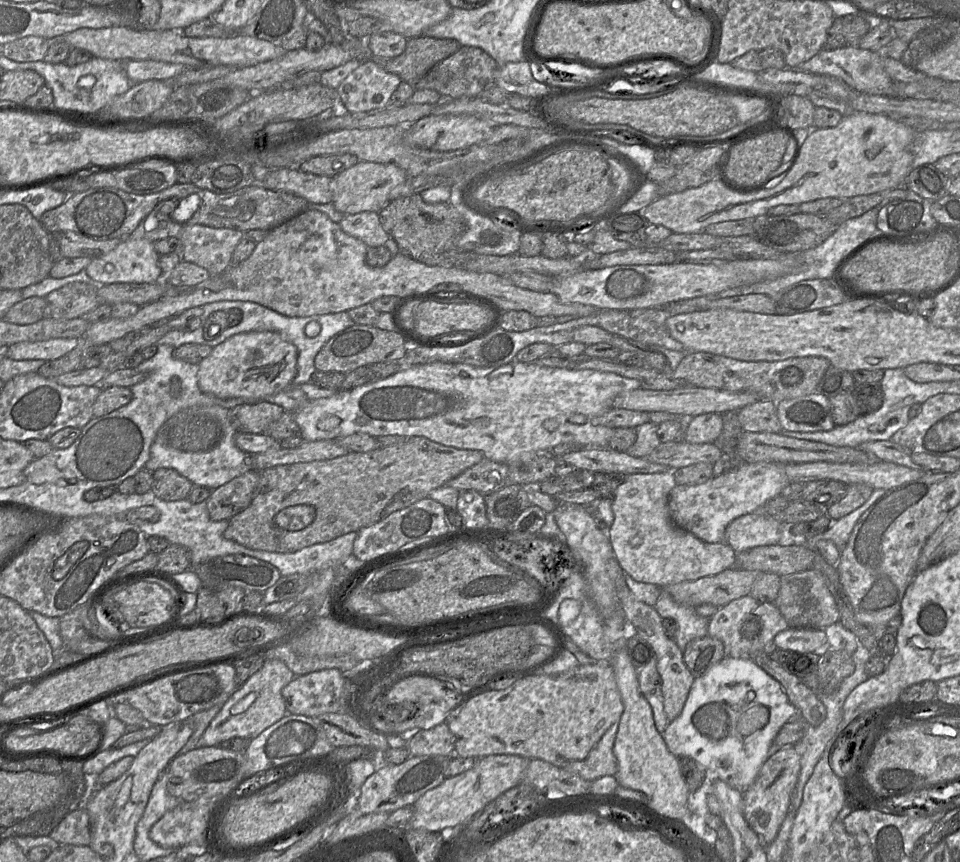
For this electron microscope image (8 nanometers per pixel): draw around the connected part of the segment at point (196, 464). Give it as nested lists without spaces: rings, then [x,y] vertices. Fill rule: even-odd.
[[[195,406],[170,417],[158,430],[145,469],[174,469],[193,485],[214,490],[251,470],[250,456],[235,443],[238,431],[230,421],[230,411],[221,406]]]

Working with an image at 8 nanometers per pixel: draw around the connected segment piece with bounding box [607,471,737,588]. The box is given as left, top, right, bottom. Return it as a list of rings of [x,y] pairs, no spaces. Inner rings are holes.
[[[673,471],[631,474],[621,476],[621,482],[612,497],[611,507],[614,521],[608,527],[608,538],[622,570],[638,582],[654,584],[662,588],[685,581],[694,581],[706,576],[714,576],[736,566],[737,553],[726,541],[719,543],[704,542],[673,523],[668,501],[669,494],[676,485]]]

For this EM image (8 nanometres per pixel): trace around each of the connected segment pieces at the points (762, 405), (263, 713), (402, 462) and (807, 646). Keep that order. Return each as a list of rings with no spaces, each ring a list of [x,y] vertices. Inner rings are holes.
[[[757,401],[737,411],[743,431],[781,433],[776,404],[771,401]]]
[[[266,659],[262,668],[249,677],[241,687],[237,687],[235,692],[222,705],[219,713],[214,717],[199,739],[198,747],[219,746],[222,741],[235,737],[253,739],[265,729],[278,722],[287,714],[282,696],[282,689],[294,678],[294,673],[282,661],[277,659]]]
[[[408,437],[403,443],[369,452],[349,452],[328,460],[275,466],[259,472],[260,479],[250,505],[229,519],[223,536],[253,550],[296,552],[372,525],[390,513],[428,497],[432,489],[445,485],[483,459],[483,453],[477,450],[457,449],[425,437]]]
[[[792,628],[779,632],[773,640],[773,646],[790,652],[819,653],[827,646],[824,629]]]

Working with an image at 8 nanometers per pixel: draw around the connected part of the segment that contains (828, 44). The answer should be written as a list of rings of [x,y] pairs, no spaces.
[[[857,14],[835,17],[827,32],[822,50],[858,47],[858,43],[872,28],[872,24]]]

